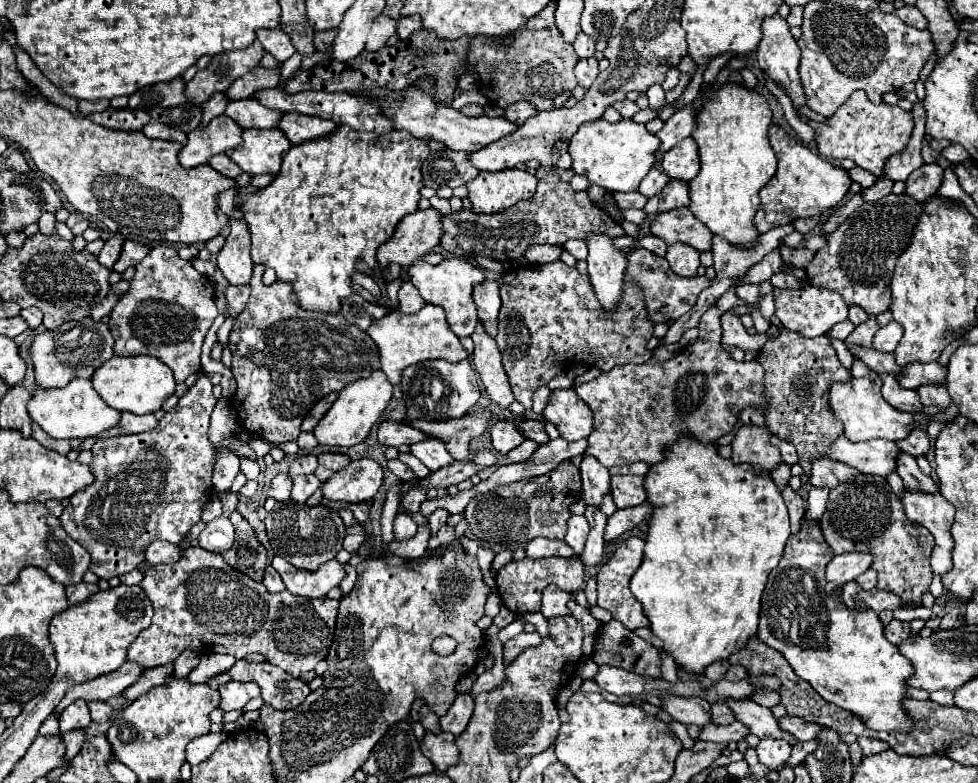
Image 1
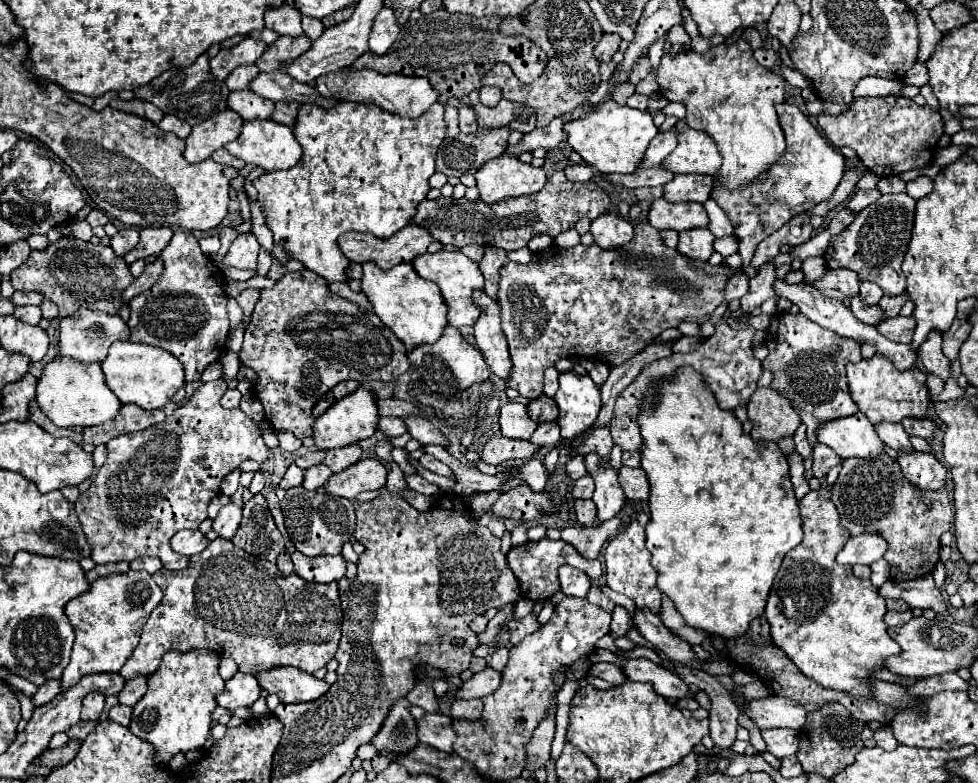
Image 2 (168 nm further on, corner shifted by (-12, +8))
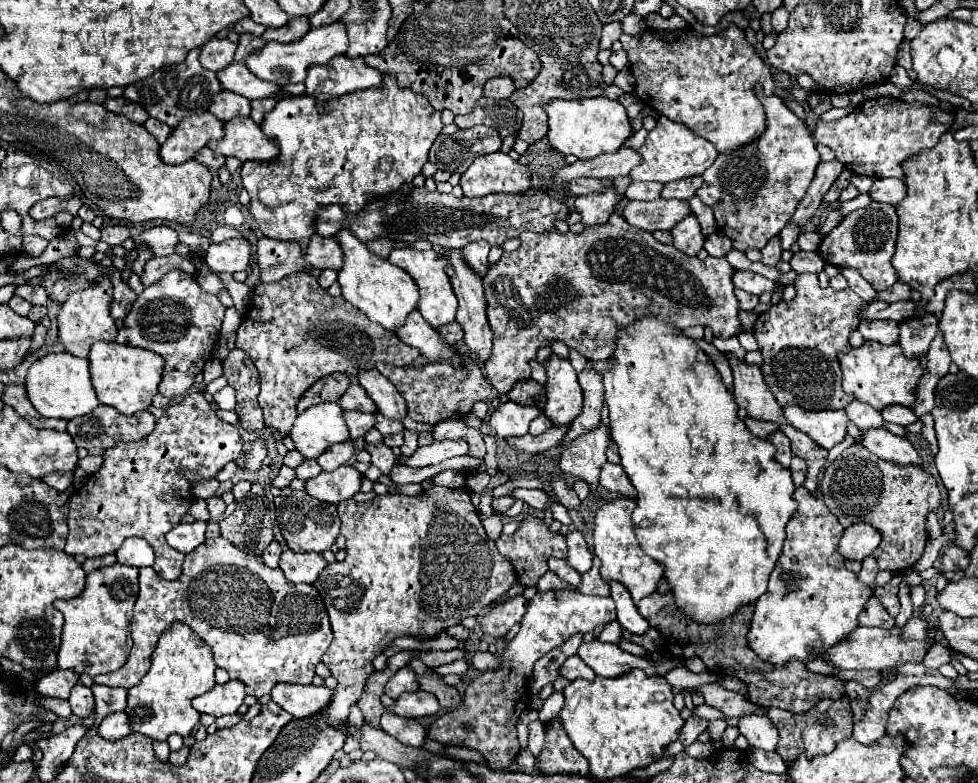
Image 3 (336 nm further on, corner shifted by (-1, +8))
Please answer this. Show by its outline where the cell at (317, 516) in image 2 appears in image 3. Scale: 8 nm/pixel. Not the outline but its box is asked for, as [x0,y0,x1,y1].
[274,487,340,553]

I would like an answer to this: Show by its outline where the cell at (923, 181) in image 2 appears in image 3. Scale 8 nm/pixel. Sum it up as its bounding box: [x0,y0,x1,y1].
[868,179,906,205]

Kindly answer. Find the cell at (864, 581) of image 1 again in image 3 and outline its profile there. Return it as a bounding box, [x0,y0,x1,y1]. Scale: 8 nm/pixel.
[858,555,878,585]

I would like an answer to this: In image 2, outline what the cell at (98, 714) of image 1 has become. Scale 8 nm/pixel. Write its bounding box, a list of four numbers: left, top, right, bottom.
[109,705,131,727]

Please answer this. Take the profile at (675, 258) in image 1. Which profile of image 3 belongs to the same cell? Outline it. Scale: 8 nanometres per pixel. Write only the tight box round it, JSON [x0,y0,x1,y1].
[670,215,704,255]

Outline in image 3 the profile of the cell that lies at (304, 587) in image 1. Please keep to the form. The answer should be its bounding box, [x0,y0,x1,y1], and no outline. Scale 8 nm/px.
[280,549,326,583]

